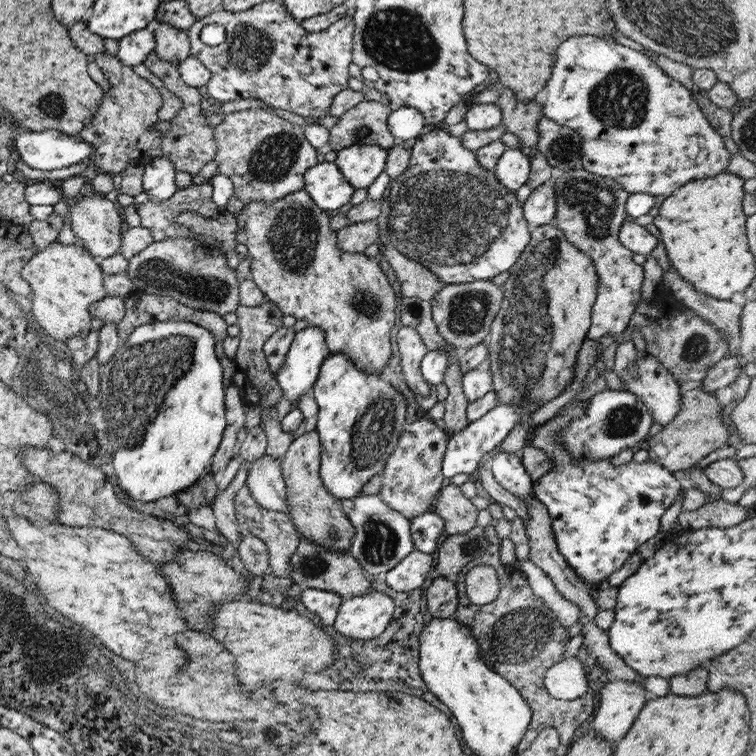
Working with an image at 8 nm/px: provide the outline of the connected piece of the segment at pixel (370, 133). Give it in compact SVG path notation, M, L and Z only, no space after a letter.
M361 101L338 117L328 131L327 150L346 146L371 145L388 149L395 139L387 131L386 118L392 108L378 101Z

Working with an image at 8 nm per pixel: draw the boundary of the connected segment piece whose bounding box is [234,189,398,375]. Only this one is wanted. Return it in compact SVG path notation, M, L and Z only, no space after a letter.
M299 189L290 192L280 199L275 199L269 204L263 201L251 201L240 210L235 218L237 223L234 240L241 242L247 246L247 252L251 256L251 264L249 266L251 272L251 280L255 286L264 294L266 300L275 304L277 308L284 314L293 316L296 320L306 320L311 327L321 327L325 335L326 347L331 354L344 354L351 362L368 375L387 375L387 363L391 356L391 342L389 342L389 330L395 324L395 312L398 309L398 302L395 301L393 289L387 282L385 274L381 272L381 268L374 258L365 256L364 253L350 253L341 250L336 243L336 231L332 231L329 226L330 217L327 216L322 208L319 208L311 197L305 192L305 189Z

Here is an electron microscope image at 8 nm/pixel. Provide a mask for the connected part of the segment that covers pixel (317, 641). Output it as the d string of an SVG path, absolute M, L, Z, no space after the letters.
M240 599L216 604L217 610L213 618L213 630L209 632L215 640L219 640L233 654L235 671L234 678L243 690L255 690L275 680L299 680L305 674L321 672L331 666L335 660L333 640L312 621L297 614L277 607Z

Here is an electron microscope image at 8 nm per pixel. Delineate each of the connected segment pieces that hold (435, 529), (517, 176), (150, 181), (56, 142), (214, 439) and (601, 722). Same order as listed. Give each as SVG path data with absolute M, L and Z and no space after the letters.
M427 511L411 519L409 528L413 550L431 554L436 550L439 536L443 534L444 522L433 511Z
M505 148L497 159L493 173L508 191L515 192L526 183L530 171L528 152Z
M155 157L144 165L142 178L143 192L151 196L152 201L169 198L177 189L174 175L177 174L173 163L167 157Z
M57 131L29 132L15 134L15 150L29 168L55 170L71 164L84 162L92 153L92 146L85 141Z
M153 321L136 326L129 336L120 342L120 347L115 350L110 360L105 365L99 366L99 388L101 389L101 402L103 412L107 420L107 432L109 440L115 446L113 452L113 468L119 488L125 496L133 501L156 501L159 498L168 497L185 492L195 481L200 480L209 469L210 458L220 443L224 426L226 425L224 413L224 384L222 383L222 366L219 364L214 353L214 340L207 329L187 321Z
M609 680L599 691L599 705L589 731L611 743L621 740L646 701L643 683Z

